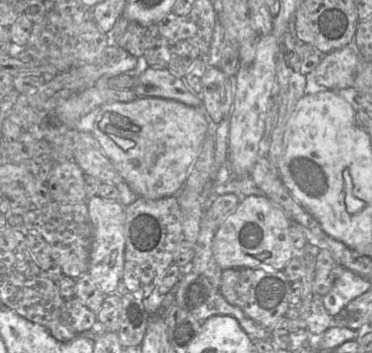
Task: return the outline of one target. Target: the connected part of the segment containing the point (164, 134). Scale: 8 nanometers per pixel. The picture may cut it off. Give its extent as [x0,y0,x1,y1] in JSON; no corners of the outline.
[92,98,209,200]

